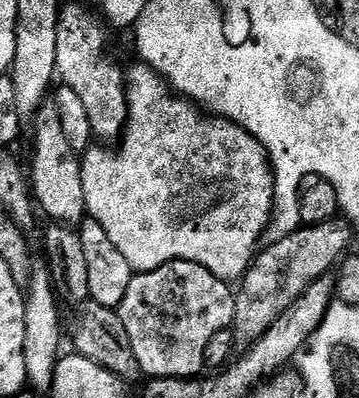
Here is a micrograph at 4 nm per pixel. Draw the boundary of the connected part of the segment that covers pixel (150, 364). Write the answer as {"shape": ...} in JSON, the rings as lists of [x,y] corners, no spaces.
{"shape":[[[177,259],[171,263],[160,265],[151,271],[143,271],[135,274],[134,280],[128,285],[128,293],[124,293],[124,301],[116,309],[120,318],[124,321],[124,329],[128,332],[128,338],[132,340],[132,353],[136,353],[136,361],[140,361],[140,369],[143,376],[150,379],[192,379],[203,374],[205,363],[205,350],[208,341],[220,333],[221,330],[229,328],[234,321],[234,296],[235,292],[230,291],[231,284],[225,279],[216,277],[208,269],[204,269],[204,265],[196,265],[192,261],[184,261]]]}

